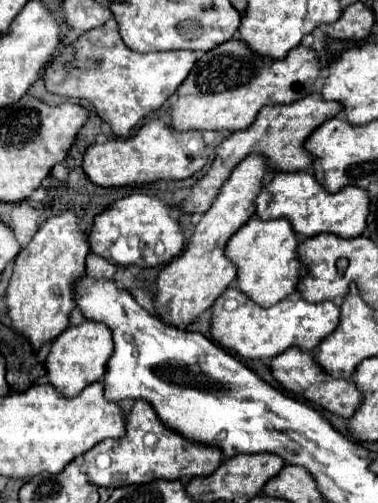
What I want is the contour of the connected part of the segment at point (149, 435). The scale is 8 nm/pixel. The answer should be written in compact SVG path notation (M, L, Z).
M137 401L127 415L127 435L123 439L105 439L85 453L87 475L99 487L117 487L131 483L149 483L153 479L181 479L187 483L197 475L211 475L221 465L223 453L215 445L203 445L185 439L167 429L147 401Z

